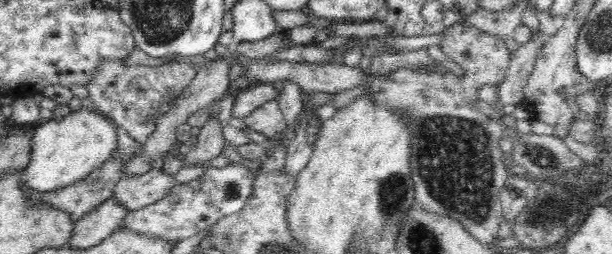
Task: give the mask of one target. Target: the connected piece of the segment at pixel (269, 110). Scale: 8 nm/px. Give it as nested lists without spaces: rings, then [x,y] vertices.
[[[275,100],[265,102],[244,118],[245,125],[253,131],[268,137],[268,140],[278,137],[287,129],[287,120]]]

